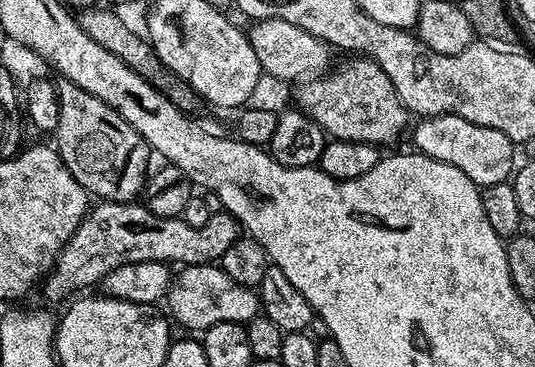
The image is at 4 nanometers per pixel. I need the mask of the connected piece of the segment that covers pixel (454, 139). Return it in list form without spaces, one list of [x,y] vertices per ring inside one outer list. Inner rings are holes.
[[[433,116],[420,122],[416,128],[416,144],[421,153],[435,160],[445,160],[450,166],[462,170],[478,186],[505,183],[513,175],[512,148],[514,142],[502,130],[478,126],[457,116]]]

